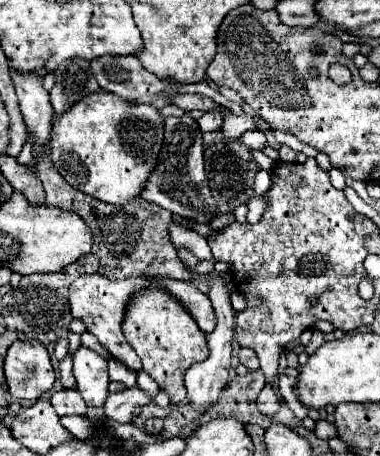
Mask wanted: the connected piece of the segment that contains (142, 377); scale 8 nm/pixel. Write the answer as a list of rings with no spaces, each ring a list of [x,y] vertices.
[[[144,370],[139,371],[137,385],[140,389],[143,389],[145,393],[149,393],[149,395],[157,395],[157,391],[159,391],[159,387],[153,383],[153,379],[151,379]]]

